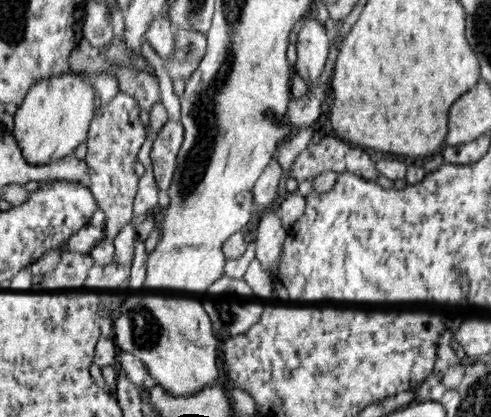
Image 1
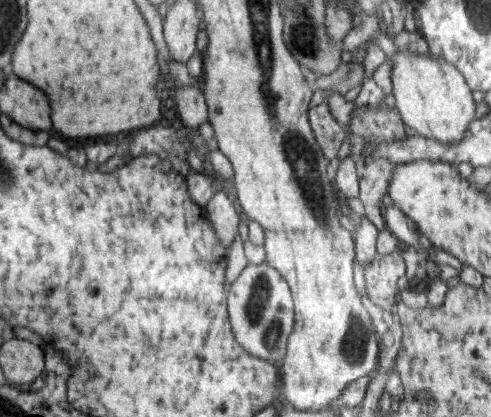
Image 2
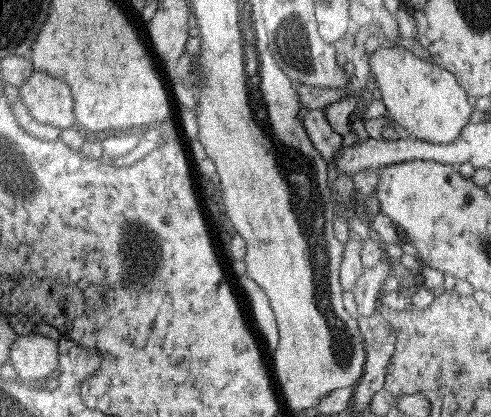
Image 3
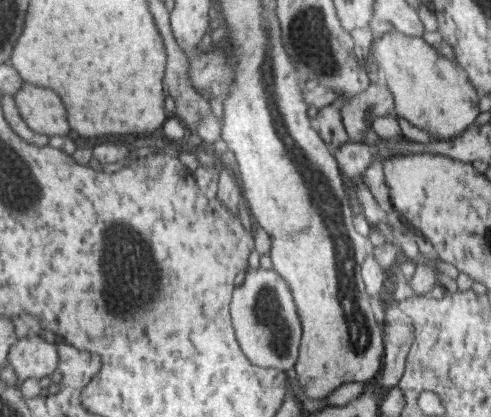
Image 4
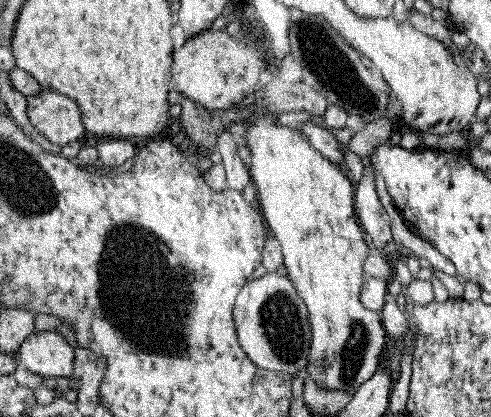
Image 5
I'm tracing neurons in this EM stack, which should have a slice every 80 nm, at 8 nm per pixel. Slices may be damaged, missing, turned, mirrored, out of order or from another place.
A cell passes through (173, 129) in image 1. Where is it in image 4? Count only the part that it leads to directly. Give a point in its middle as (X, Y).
(329, 122)

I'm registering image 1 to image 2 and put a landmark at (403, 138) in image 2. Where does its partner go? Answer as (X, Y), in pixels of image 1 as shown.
(84, 156)

